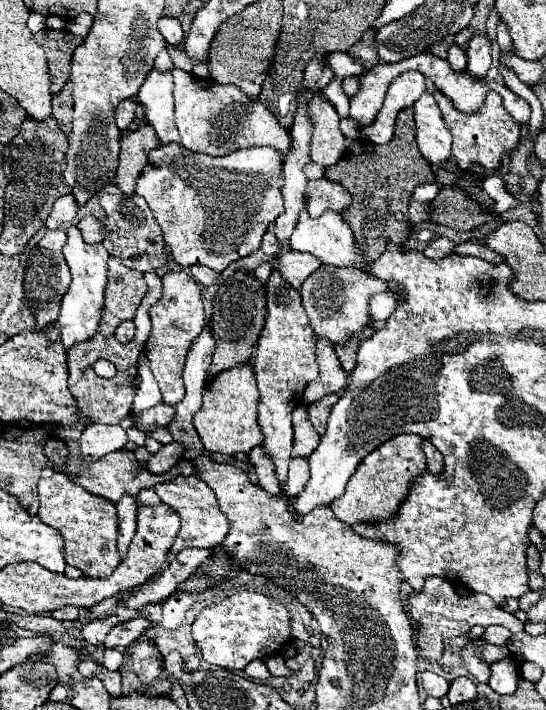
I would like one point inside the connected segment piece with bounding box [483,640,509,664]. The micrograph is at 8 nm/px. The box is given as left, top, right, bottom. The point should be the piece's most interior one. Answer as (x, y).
(491, 653)

